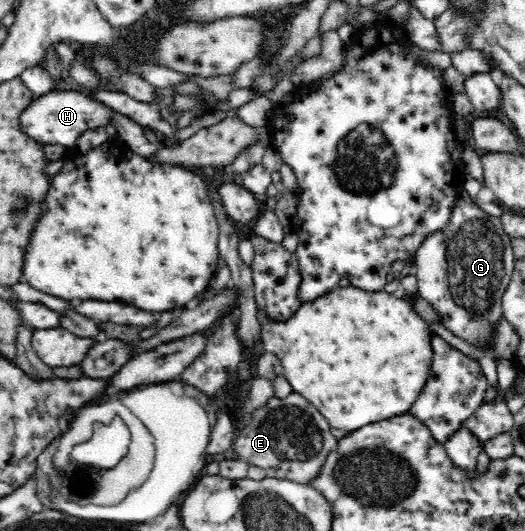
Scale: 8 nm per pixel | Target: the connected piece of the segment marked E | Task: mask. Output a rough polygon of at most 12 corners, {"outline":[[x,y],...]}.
{"outline":[[300,393],[272,396],[228,456],[308,484],[338,445]]}

